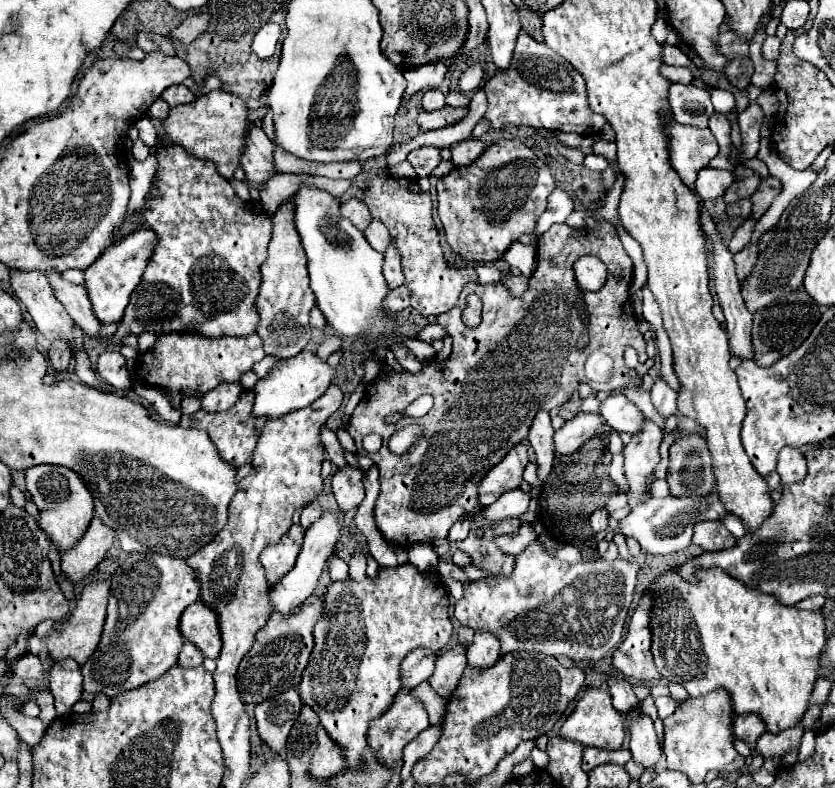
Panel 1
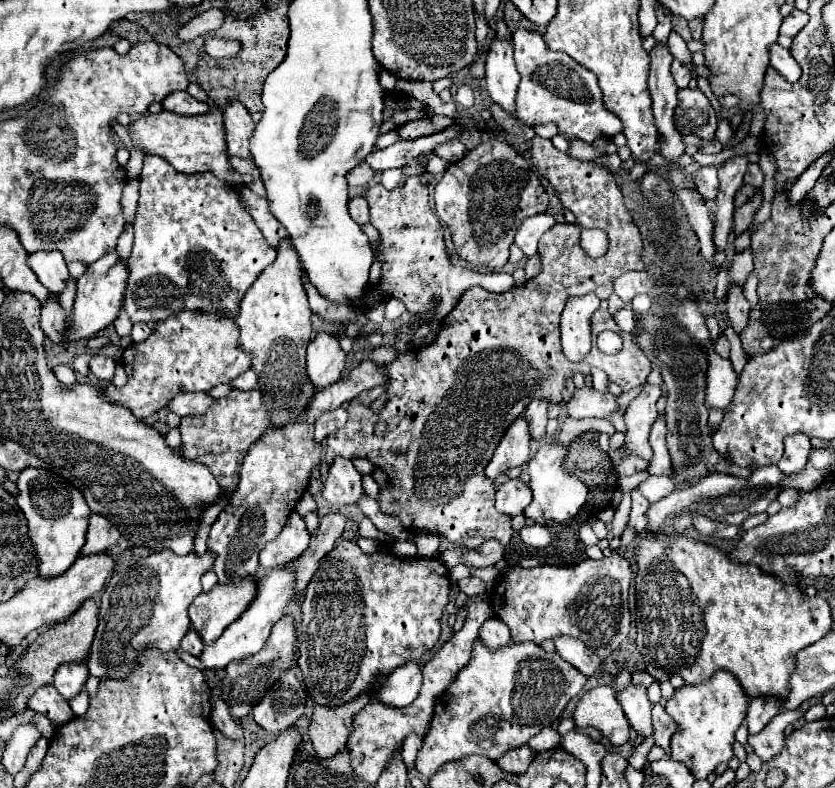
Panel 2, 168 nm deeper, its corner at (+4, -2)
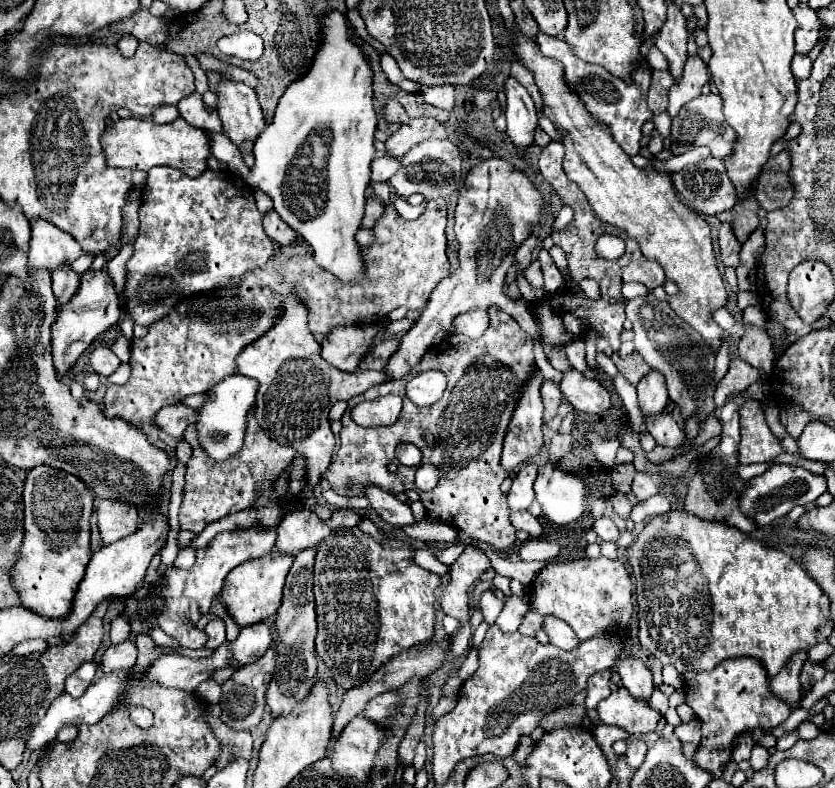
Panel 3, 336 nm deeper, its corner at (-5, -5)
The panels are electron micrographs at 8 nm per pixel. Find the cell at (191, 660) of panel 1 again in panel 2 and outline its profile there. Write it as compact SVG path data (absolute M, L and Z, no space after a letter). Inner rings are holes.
M190 630L190 632L184 636L180 648L186 650L188 654L192 654L192 656L200 656L200 652L202 652L200 648L204 648L204 642L200 640L200 634L198 634L196 630Z

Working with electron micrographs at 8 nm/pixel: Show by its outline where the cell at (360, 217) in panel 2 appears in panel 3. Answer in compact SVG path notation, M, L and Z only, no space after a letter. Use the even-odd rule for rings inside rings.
M369 199L365 205L365 217L361 227L373 227L381 217L381 213L383 213L383 203L379 199Z

